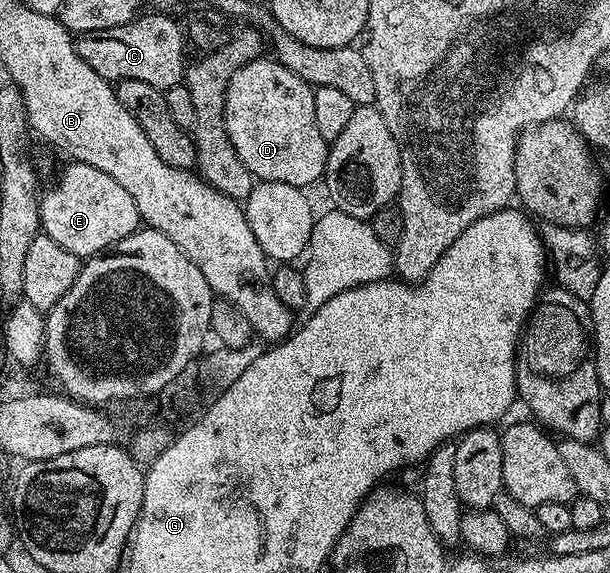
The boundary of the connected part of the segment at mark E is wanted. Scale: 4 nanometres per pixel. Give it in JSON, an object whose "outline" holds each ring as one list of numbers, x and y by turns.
{"outline":[[72,161,59,174,59,179,42,195,39,203,39,224,61,248,76,254,80,260,94,258,109,251,131,233,140,229,141,219,133,196,113,180,105,176,101,168,93,168,84,162]]}

